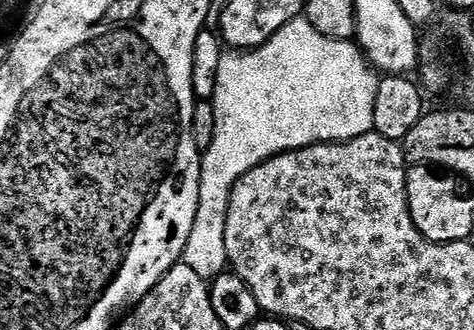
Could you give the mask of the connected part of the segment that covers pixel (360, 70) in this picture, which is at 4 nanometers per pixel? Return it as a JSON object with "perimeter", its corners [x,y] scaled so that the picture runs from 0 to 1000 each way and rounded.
{"perimeter":[[[641,48],[599,73],[599,85],[591,85],[591,97],[582,97],[582,109],[574,109],[574,121],[549,145],[511,161],[470,161],[447,300],[456,339],[456,400],[447,412],[447,436],[426,467],[422,606],[414,630],[414,679],[405,679],[405,715],[397,715],[397,739],[384,767],[388,803],[405,812],[414,836],[437,848],[479,827],[473,679],[481,606],[498,545],[584,467],[671,442],[677,430],[738,430],[745,418],[783,403],[800,245],[800,227],[772,185],[762,139],[745,124],[700,121],[667,97],[667,85],[658,85]]]}

